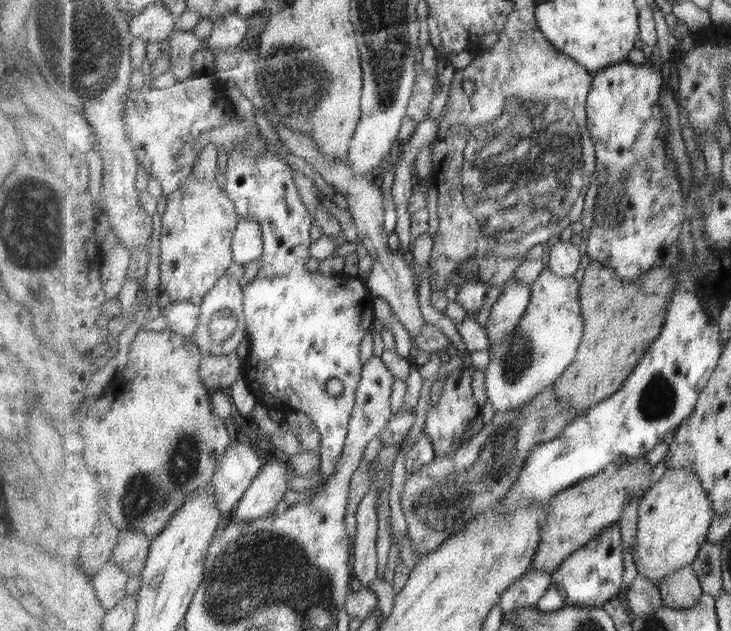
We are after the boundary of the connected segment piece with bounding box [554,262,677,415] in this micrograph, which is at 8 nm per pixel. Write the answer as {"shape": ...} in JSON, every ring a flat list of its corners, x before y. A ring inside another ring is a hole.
{"shape":[[589,263,581,281,580,300,585,332,576,359,554,384,557,399,561,405,571,407,577,415,587,413,592,407,614,396,638,367,648,348,659,338,665,326,667,308,675,294,674,283,677,273,671,266,657,266,653,271,639,276,635,281,621,281,615,275,615,269,603,263]]}

